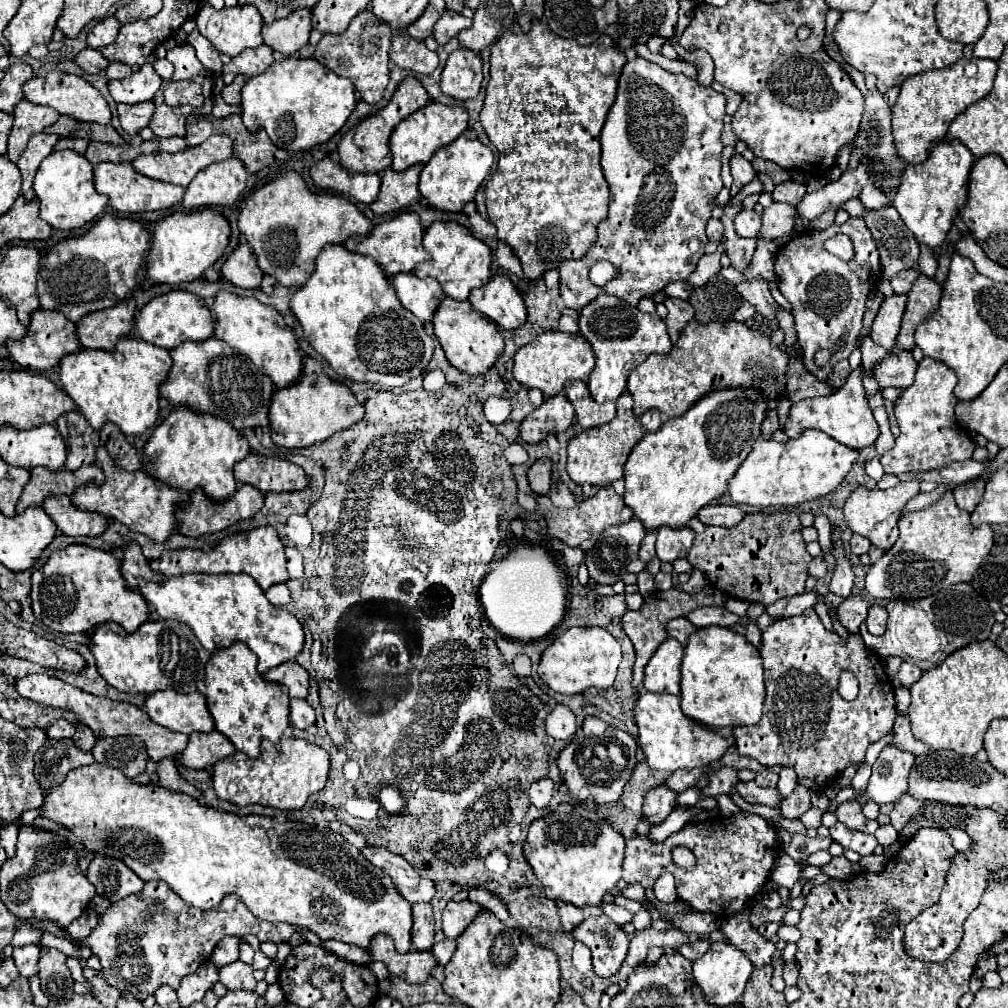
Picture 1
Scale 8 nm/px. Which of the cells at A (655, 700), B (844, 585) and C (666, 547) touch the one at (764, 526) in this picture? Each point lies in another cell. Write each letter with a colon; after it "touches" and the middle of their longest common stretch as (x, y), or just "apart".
A: apart
B: apart
C: touches (691, 545)

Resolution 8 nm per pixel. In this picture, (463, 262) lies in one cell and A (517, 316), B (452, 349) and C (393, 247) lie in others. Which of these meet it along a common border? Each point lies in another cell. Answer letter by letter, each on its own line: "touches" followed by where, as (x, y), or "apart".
A: touches (482, 286)
B: touches (456, 298)
C: touches (424, 250)

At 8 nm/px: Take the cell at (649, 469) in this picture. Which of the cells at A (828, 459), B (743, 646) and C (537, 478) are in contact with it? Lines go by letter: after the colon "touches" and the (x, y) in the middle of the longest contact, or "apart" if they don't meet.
A: touches (740, 464)
B: apart
C: apart

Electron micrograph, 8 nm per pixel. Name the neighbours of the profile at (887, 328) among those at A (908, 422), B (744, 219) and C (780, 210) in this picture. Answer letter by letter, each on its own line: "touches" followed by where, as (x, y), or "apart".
A: apart
B: apart
C: apart

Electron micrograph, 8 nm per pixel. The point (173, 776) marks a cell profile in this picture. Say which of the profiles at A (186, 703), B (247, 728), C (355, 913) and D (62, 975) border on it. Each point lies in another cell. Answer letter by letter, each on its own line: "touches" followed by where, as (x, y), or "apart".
A: apart
B: apart
C: touches (180, 792)
D: apart

